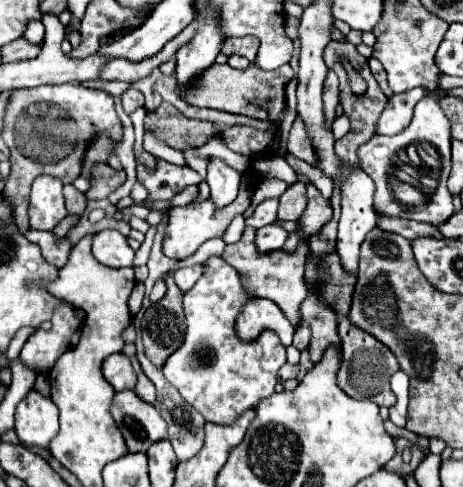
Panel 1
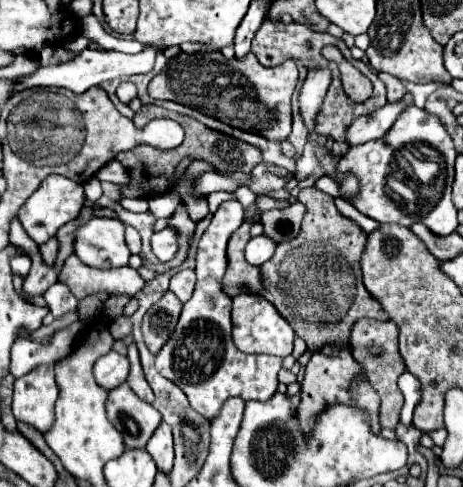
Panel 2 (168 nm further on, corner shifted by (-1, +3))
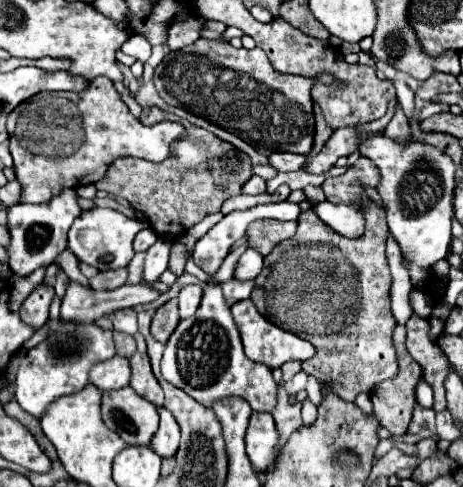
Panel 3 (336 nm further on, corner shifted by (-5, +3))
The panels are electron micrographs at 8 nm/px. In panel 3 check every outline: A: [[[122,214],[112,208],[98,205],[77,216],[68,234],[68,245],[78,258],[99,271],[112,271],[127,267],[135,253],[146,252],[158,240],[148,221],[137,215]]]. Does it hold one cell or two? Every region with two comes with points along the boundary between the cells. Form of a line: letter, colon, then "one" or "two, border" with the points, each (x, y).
A: two, border (147, 226), (133, 237), (132, 248), (135, 252)

